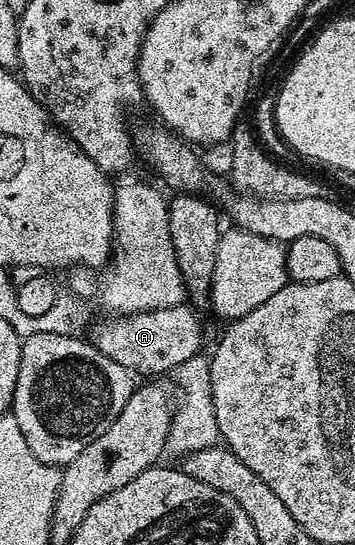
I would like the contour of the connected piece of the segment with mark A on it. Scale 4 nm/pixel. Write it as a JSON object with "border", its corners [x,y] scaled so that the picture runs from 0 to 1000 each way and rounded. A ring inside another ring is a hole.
{"border":[[[535,558],[490,560],[482,567],[423,567],[406,574],[324,578],[282,604],[251,613],[254,624],[318,666],[341,666],[372,688],[394,684],[403,695],[448,695],[485,686],[490,677],[566,648],[572,640],[572,596],[532,563]]]}

